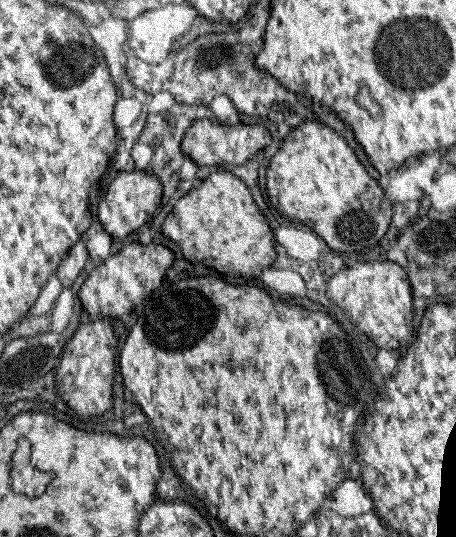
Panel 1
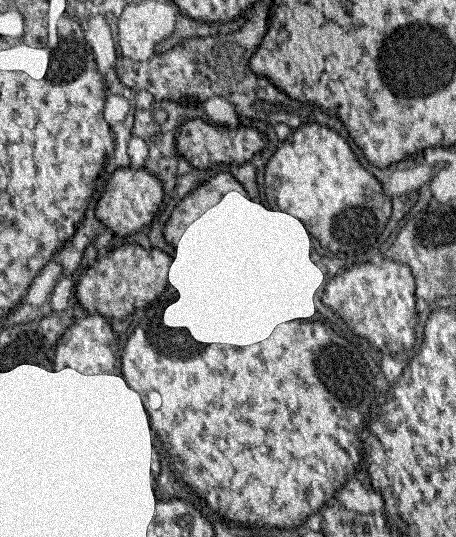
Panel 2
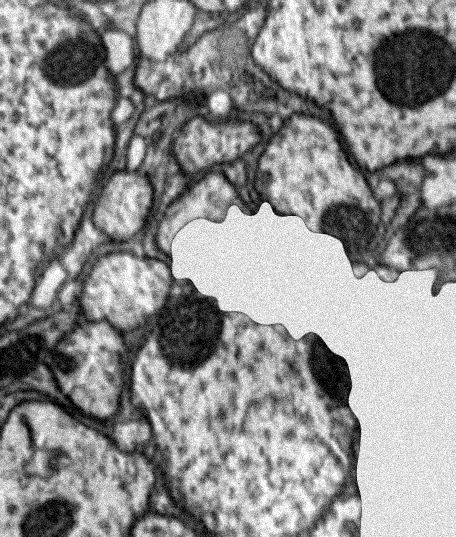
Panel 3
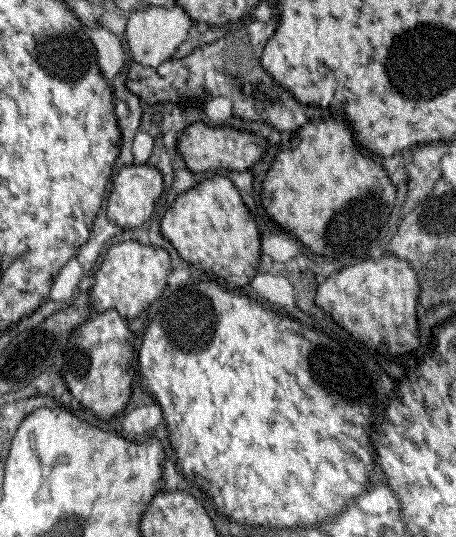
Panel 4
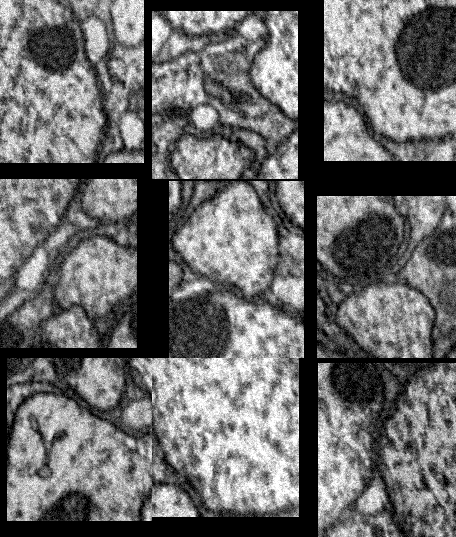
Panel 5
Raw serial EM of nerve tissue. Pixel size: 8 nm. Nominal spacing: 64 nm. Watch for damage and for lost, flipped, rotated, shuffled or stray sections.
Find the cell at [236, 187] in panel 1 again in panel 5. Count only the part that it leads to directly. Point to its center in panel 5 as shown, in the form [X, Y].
[230, 239]

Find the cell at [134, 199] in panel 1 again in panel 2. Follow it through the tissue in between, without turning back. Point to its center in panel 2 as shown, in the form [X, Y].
[132, 199]

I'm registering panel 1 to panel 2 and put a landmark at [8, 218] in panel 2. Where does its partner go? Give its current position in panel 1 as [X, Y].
[13, 227]

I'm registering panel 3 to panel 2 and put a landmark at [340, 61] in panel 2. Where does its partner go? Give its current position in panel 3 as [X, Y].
[333, 56]

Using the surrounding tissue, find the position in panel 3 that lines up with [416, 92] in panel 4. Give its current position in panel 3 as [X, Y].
[401, 102]

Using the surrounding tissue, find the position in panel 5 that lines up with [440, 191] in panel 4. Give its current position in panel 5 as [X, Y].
[447, 224]

